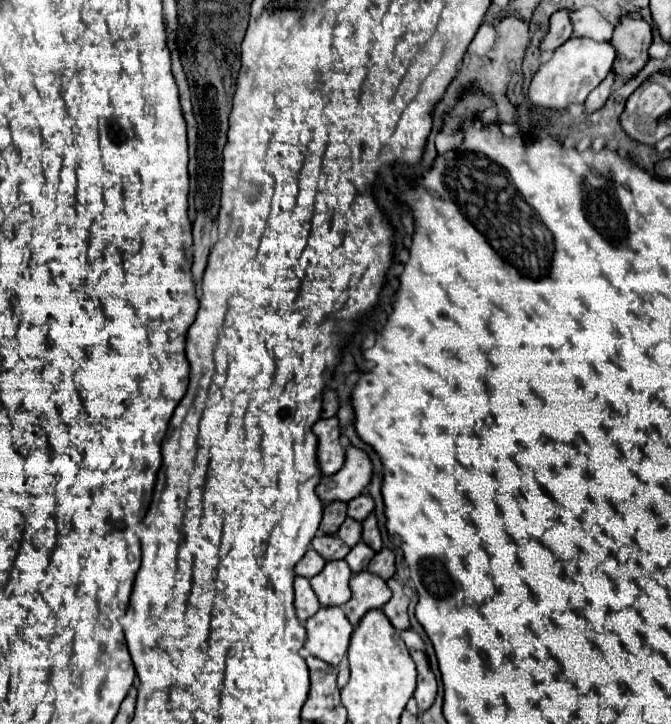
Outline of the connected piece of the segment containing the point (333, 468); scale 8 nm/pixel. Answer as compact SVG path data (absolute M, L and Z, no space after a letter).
M321 418L315 422L313 432L319 440L317 462L323 476L333 476L341 464L345 462L345 450L339 444L339 420L337 418Z

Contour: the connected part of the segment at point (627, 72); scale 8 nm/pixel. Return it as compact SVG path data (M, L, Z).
M635 12L623 14L619 24L615 26L619 32L619 40L611 40L619 52L619 58L613 64L613 70L621 74L625 80L633 78L649 60L649 46L653 42L651 26Z

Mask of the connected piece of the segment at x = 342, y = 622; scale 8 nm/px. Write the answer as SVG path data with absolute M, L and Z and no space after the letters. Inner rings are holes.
M339 606L321 608L305 622L307 642L305 648L319 660L337 666L347 654L353 626Z

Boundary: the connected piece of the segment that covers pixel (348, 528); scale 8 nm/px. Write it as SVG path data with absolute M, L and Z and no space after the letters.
M345 520L337 532L337 536L349 546L353 548L359 540L361 540L361 524L357 524L355 520Z

